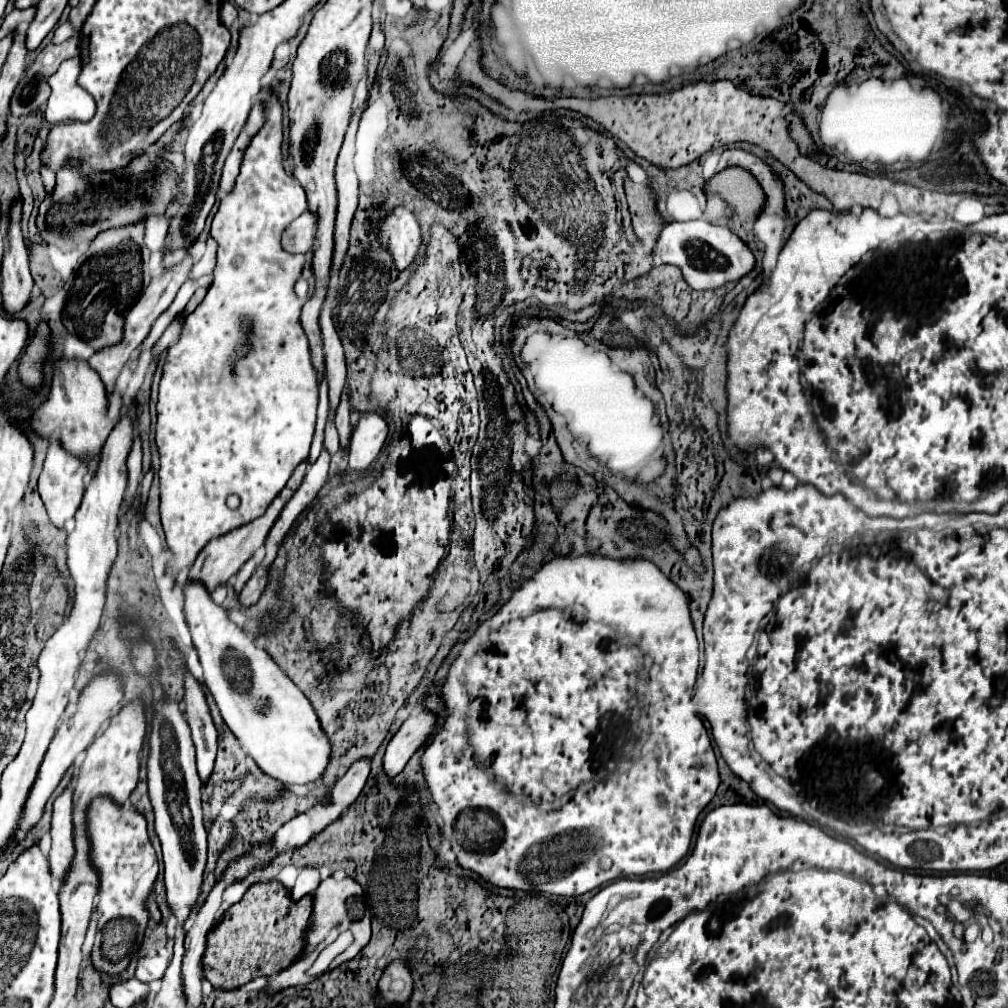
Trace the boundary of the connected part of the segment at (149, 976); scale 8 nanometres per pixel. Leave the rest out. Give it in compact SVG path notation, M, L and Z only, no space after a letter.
M143 956L137 962L135 968L135 978L141 982L157 982L163 978L163 972L167 968L167 962L163 962L163 958L151 958L151 956Z

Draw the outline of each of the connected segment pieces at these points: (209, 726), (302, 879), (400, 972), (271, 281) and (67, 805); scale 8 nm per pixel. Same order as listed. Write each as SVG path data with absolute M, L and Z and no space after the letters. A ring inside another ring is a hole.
M189 668L183 674L183 686L185 686L185 696L183 696L185 718L191 728L195 748L197 748L197 772L205 786L213 772L219 734L217 734L217 728L213 724L211 712L209 712L209 706L205 700L203 684L191 674Z
M303 868L297 876L297 882L291 890L291 898L297 902L301 900L305 894L313 894L315 888L319 886L319 870L317 868Z
M401 960L391 962L385 974L381 976L379 988L381 988L381 994L387 1000L391 1000L395 1006L401 1002L407 1002L413 992L413 980L409 974L409 966Z
M271 86L265 88L265 96L263 96L263 108L265 108L265 124L261 126L261 130L253 136L253 140L249 142L249 146L245 148L243 154L243 164L241 164L241 174L235 180L235 186L229 194L225 194L221 198L219 210L213 216L213 226L211 226L211 236L217 242L217 268L215 268L215 278L213 284L209 286L209 292L205 296L205 300L197 306L197 310L193 314L187 316L187 324L185 330L181 334L181 338L169 348L167 352L167 360L163 366L163 378L159 382L159 402L157 402L157 424L155 424L155 444L159 450L159 488L161 488L161 522L163 522L163 530L165 530L165 538L167 538L167 546L169 550L173 550L173 558L167 564L167 574L171 574L175 580L179 578L179 574L183 574L183 570L187 566L191 566L197 558L197 554L203 550L203 546L221 534L227 534L229 530L235 530L237 526L243 526L245 522L261 516L265 512L265 506L269 506L269 502L281 492L281 488L287 484L289 474L297 468L297 464L301 464L301 460L305 460L309 456L309 448L311 448L311 438L313 438L313 430L315 430L315 416L317 416L317 372L313 370L311 364L311 350L309 350L309 342L305 338L305 332L301 328L301 306L303 302L297 298L293 286L301 276L301 268L303 268L303 256L301 254L285 254L285 250L281 250L281 234L283 230L295 220L299 218L305 210L307 210L307 198L305 198L305 190L303 186L287 176L285 168L283 168L283 152L281 152L281 144L283 144L283 106L277 98L277 94L271 90ZM229 494L237 494L241 498L241 506L237 510L231 510L225 500Z
M71 786L55 800L53 804L53 822L51 822L51 838L53 846L49 852L49 862L53 866L53 874L59 880L65 876L65 870L69 870L69 862L73 858L73 822L71 822L71 804L73 790Z

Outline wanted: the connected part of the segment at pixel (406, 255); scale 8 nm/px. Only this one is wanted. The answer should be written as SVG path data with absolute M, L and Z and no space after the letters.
M399 206L381 220L379 234L381 246L393 256L393 266L397 270L409 268L421 246L417 218L407 208Z

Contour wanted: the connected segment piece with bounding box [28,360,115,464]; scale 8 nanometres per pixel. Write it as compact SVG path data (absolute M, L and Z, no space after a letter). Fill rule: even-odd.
M61 360L55 366L53 384L49 390L49 398L45 402L29 401L36 417L29 421L31 430L39 437L61 438L67 450L73 454L81 454L85 462L93 464L99 458L101 446L109 436L109 430L115 426L115 420L107 416L107 398L105 398L105 384L101 382L99 374L89 368L87 362L79 360Z

